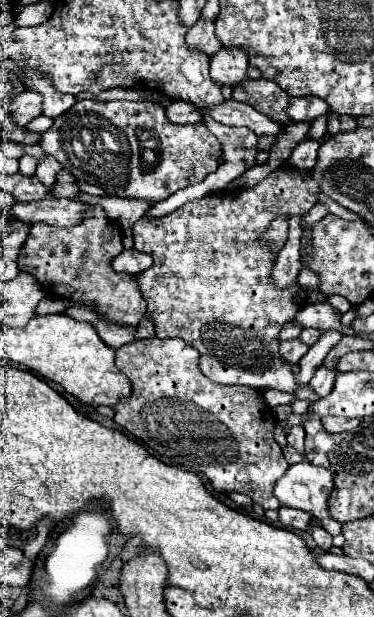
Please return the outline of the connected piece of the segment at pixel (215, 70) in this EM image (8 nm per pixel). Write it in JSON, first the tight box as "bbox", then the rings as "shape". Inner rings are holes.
{"bbox":[210,49,248,87],"shape":[[[220,49],[210,57],[210,77],[218,85],[236,87],[248,79],[248,55],[240,49]]]}

